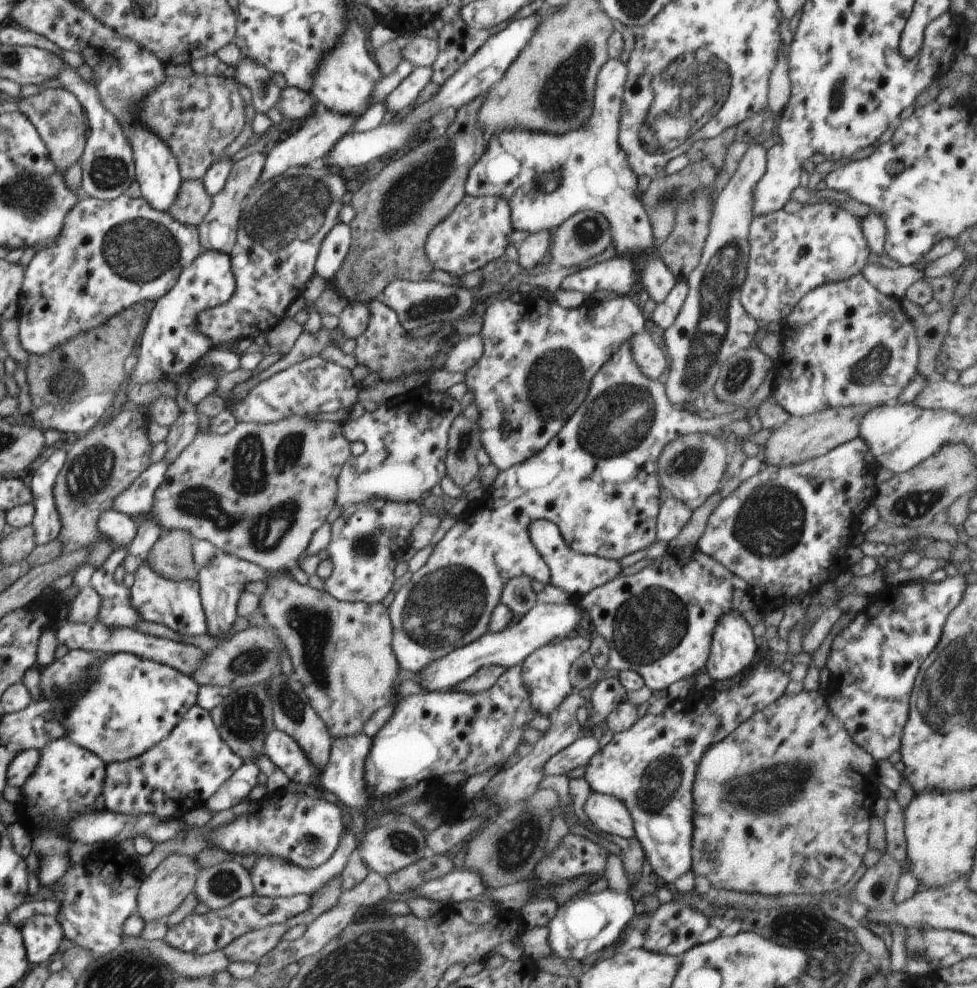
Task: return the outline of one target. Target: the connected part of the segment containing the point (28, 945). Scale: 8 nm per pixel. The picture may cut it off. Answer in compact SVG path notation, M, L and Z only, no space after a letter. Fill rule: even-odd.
M35 914L21 924L26 956L32 966L40 965L56 953L62 940L65 940L61 924L55 916Z

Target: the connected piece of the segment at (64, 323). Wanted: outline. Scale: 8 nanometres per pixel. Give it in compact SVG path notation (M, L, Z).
M128 194L120 195L118 198L105 201L98 200L85 195L80 195L77 203L66 213L62 225L61 234L55 238L53 243L42 247L30 260L25 268L21 294L18 298L18 320L20 344L28 354L50 354L59 345L72 340L80 333L91 331L97 327L108 324L112 317L120 314L129 306L144 303L146 301L157 301L164 296L175 284L182 270L190 266L192 261L203 252L199 241L199 232L195 226L179 223L172 218L168 211L156 210L142 196L133 199Z

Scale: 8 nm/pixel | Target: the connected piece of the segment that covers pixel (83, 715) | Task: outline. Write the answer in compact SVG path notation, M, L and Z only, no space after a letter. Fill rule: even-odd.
M70 649L62 658L52 661L40 673L40 700L67 695L72 706L65 710L61 725L70 742L98 755L105 764L129 761L164 740L172 729L197 703L199 684L173 666L156 662L129 652L87 651Z

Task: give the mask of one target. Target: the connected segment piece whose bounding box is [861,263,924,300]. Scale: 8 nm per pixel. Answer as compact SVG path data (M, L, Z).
M867 263L861 274L876 290L899 300L904 298L905 290L914 281L919 281L924 276L922 271L912 265L891 269L873 263Z

